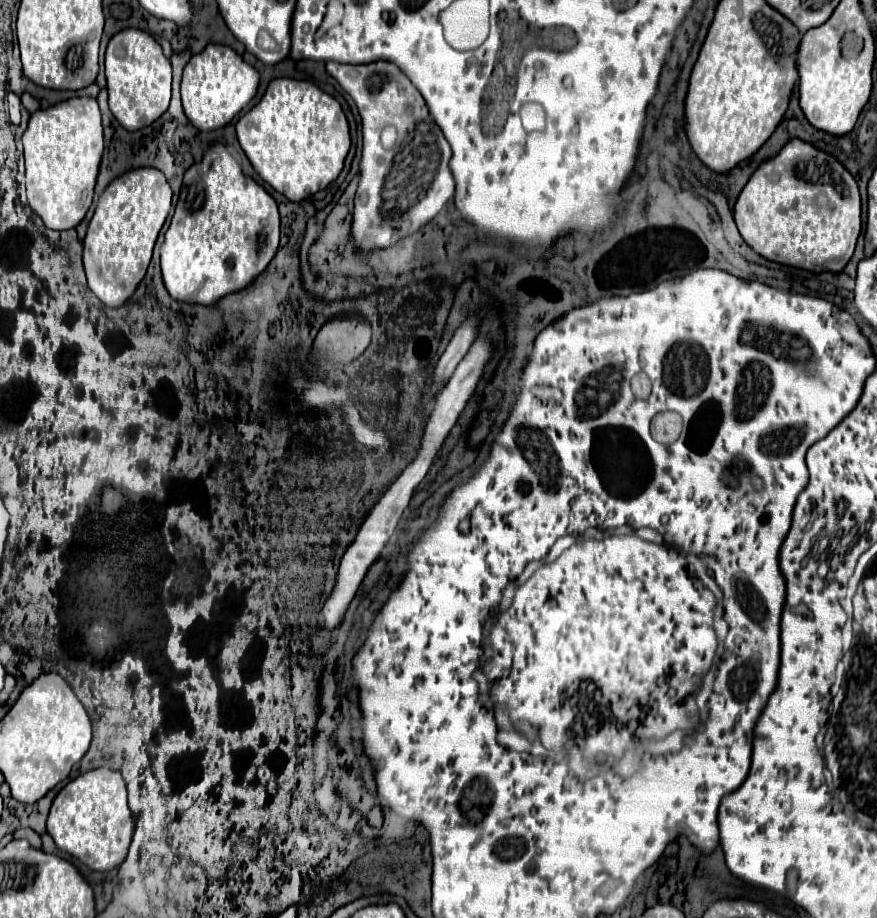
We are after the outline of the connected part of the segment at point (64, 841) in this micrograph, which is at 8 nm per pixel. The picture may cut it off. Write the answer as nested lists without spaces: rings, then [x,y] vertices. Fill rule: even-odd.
[[[107,767],[87,771],[69,781],[55,797],[47,819],[47,833],[61,851],[77,857],[93,871],[111,871],[119,867],[133,837],[133,815],[127,805],[127,787],[119,771]]]

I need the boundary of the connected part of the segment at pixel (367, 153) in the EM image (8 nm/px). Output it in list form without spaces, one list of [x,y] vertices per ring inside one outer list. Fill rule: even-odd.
[[[327,61],[327,71],[353,97],[363,121],[361,181],[355,195],[351,227],[355,245],[361,249],[361,253],[391,247],[405,235],[411,235],[421,225],[429,223],[453,197],[455,181],[449,171],[451,147],[429,115],[421,93],[391,61],[375,61],[365,65]],[[387,125],[393,125],[399,135],[397,145],[391,149],[381,145],[381,131]]]

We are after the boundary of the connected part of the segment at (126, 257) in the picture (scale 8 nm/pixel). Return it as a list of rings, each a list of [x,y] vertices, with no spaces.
[[[131,169],[105,187],[83,239],[83,263],[89,289],[107,307],[123,305],[143,281],[151,261],[153,245],[169,215],[169,209],[171,187],[159,169]]]

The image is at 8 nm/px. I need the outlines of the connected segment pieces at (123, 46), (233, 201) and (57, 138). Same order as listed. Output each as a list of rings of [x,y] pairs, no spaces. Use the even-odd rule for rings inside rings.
[[[123,29],[115,33],[107,45],[105,73],[109,109],[127,131],[143,129],[167,111],[171,99],[171,63],[149,33],[141,29]]]
[[[213,145],[205,157],[195,163],[193,167],[189,167],[185,171],[185,177],[183,177],[183,187],[181,187],[181,195],[179,195],[179,203],[175,207],[175,213],[173,213],[173,219],[171,219],[171,225],[165,233],[165,241],[161,245],[161,269],[163,269],[163,281],[165,281],[165,287],[169,291],[169,295],[177,301],[185,301],[185,303],[199,303],[199,305],[211,305],[215,301],[219,301],[221,297],[229,295],[229,293],[235,293],[243,287],[247,287],[261,271],[265,271],[265,267],[269,265],[269,261],[273,259],[273,255],[277,253],[277,247],[279,247],[279,209],[277,209],[277,203],[275,199],[259,185],[255,183],[251,177],[243,175],[239,163],[229,155],[229,151],[223,147],[223,145]]]
[[[73,97],[69,101],[57,103],[45,111],[35,111],[29,119],[29,127],[23,133],[25,147],[25,167],[27,167],[27,201],[29,207],[43,219],[49,229],[73,229],[85,217],[103,157],[103,125],[101,111],[95,97]]]

